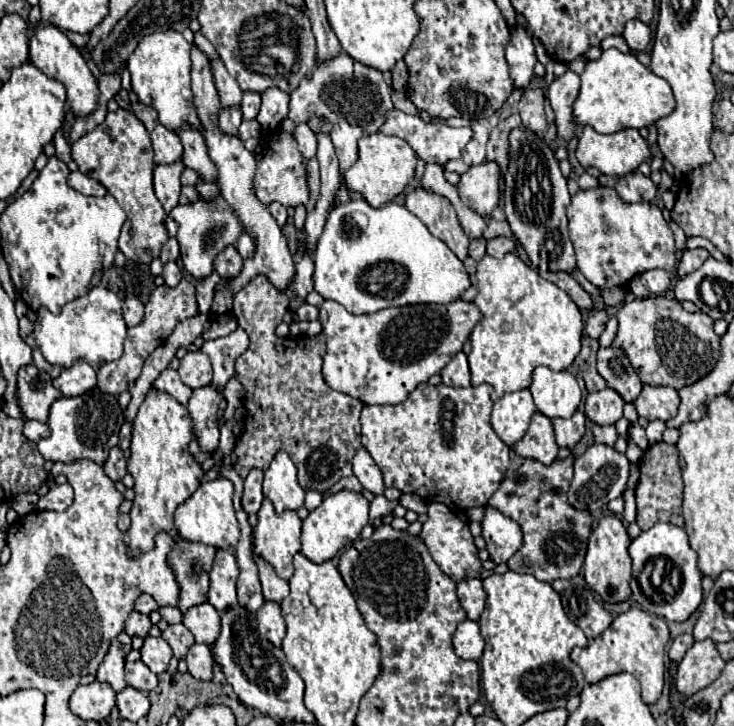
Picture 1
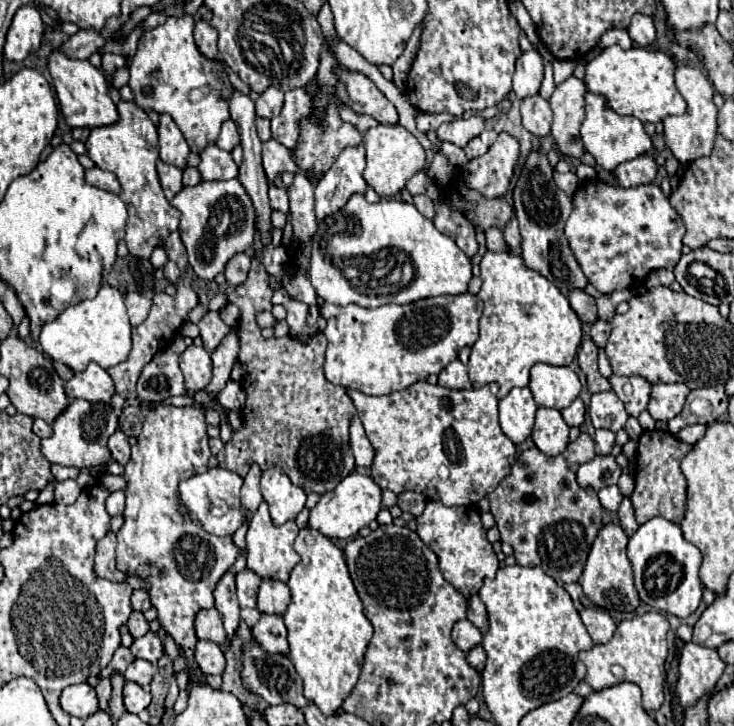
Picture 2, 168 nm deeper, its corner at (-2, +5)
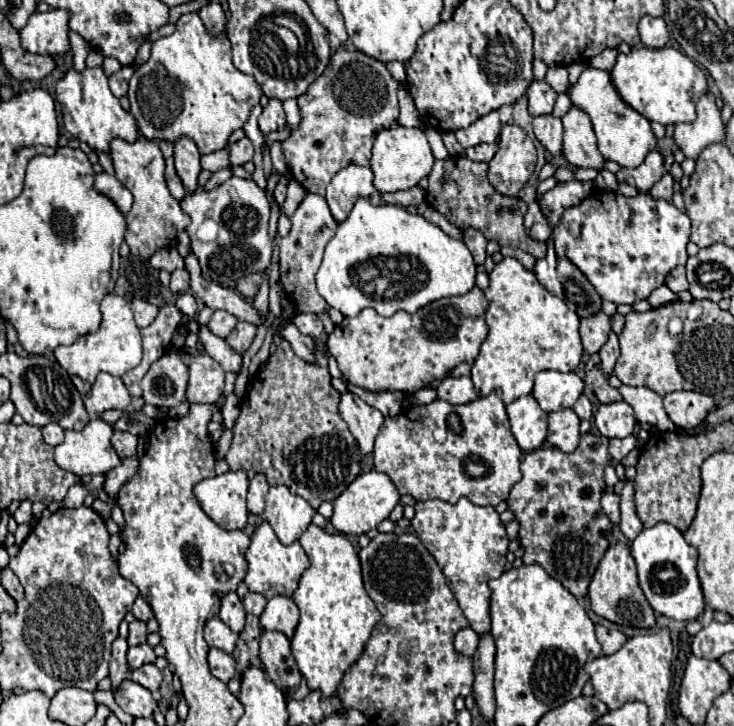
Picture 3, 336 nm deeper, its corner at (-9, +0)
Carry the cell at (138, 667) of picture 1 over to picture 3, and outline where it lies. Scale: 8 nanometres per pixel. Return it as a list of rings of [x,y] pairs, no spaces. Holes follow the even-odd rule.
[[[144,664],[132,672],[132,680],[148,688],[150,692],[156,692],[162,682],[162,672],[156,668],[156,664]]]

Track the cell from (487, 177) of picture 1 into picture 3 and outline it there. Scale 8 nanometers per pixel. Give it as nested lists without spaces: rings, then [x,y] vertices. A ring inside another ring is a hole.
[[[506,124],[498,138],[498,152],[488,164],[488,180],[502,196],[518,196],[536,166],[532,138],[518,126]]]

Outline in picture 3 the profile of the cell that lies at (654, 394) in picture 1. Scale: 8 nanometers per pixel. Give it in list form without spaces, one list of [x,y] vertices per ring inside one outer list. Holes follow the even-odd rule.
[[[670,392],[664,396],[664,410],[668,418],[680,428],[692,428],[708,416],[714,400],[698,392]]]

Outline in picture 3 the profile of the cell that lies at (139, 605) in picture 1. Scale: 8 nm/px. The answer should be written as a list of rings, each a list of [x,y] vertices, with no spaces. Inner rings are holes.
[[[142,596],[136,598],[136,602],[134,602],[134,606],[132,606],[132,614],[134,614],[138,620],[144,620],[144,622],[148,622],[148,620],[154,616],[150,604],[148,604]]]

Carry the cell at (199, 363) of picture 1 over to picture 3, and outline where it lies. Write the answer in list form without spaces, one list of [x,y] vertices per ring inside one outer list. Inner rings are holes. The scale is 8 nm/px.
[[[180,348],[180,358],[190,370],[190,380],[186,388],[188,402],[214,404],[224,390],[224,370],[212,360],[206,350],[198,348]]]

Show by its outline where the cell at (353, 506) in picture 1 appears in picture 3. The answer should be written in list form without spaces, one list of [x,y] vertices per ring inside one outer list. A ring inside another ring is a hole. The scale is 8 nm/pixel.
[[[376,470],[364,472],[360,474],[332,504],[334,504],[334,514],[330,518],[332,526],[344,534],[344,536],[360,536],[360,534],[368,534],[370,530],[374,530],[382,520],[386,520],[392,512],[392,508],[400,502],[400,494],[396,490],[396,486],[392,484],[392,480]]]

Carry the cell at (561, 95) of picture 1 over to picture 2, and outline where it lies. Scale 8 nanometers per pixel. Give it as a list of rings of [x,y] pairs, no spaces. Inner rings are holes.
[[[571,75],[561,85],[555,87],[553,97],[549,99],[555,115],[551,125],[551,135],[555,139],[555,145],[559,147],[561,155],[573,159],[579,159],[585,153],[579,135],[579,127],[585,119],[583,95],[585,95],[585,83]]]

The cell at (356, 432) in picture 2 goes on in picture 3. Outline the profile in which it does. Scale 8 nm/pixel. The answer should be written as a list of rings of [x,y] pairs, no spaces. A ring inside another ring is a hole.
[[[342,394],[340,416],[348,424],[352,436],[356,438],[362,456],[372,454],[374,438],[378,434],[378,428],[380,428],[384,416],[376,408],[362,402],[356,394]]]

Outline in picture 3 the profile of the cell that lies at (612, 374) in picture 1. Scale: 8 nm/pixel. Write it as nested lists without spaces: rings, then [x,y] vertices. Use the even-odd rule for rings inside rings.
[[[620,386],[620,394],[634,408],[638,422],[648,422],[662,432],[676,430],[674,422],[664,412],[662,398],[654,390],[646,388],[646,386],[640,386],[640,388],[638,386]]]

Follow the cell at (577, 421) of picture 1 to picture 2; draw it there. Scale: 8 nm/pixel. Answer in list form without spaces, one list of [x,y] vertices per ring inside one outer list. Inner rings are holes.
[[[577,397],[569,407],[565,407],[563,411],[561,411],[561,415],[563,415],[563,419],[573,427],[573,425],[581,425],[583,423],[583,419],[585,419],[585,405],[583,405],[583,401]]]

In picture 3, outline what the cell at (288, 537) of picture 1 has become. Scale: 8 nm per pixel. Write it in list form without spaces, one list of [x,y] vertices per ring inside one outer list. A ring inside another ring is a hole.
[[[262,522],[254,530],[250,540],[252,540],[252,544],[250,544],[248,552],[246,552],[248,572],[246,572],[246,578],[244,578],[244,582],[248,584],[248,590],[264,594],[266,598],[272,598],[276,594],[292,596],[292,592],[298,586],[298,580],[300,580],[302,572],[308,568],[308,558],[304,554],[304,548],[300,546],[300,542],[284,546],[276,538],[276,534],[274,534],[274,530],[272,530],[272,526],[268,522]]]

